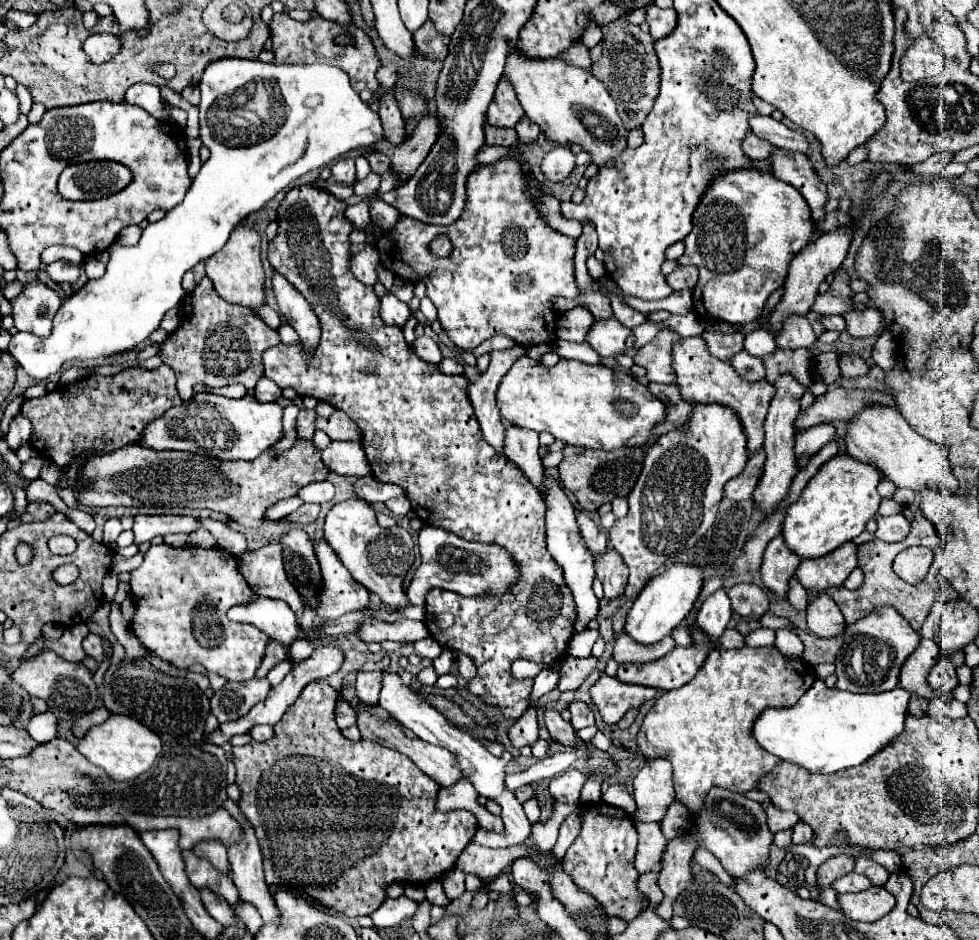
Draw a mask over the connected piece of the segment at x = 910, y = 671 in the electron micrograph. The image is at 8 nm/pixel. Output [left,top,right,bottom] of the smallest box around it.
[899,638,941,700]

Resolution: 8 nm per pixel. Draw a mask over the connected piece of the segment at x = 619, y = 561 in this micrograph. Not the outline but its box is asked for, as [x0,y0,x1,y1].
[595,546,629,598]

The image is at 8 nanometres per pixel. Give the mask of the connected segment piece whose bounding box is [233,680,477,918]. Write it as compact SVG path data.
M319 680L319 682L305 686L301 696L289 706L289 710L283 714L283 718L275 724L275 736L269 742L233 748L233 756L235 756L233 762L237 768L235 782L241 788L239 808L245 814L245 818L249 820L249 824L253 826L257 840L259 840L259 846L261 846L261 852L263 852L267 884L287 886L287 890L291 890L299 896L305 896L305 898L313 898L329 910L335 910L335 912L349 916L349 918L357 918L357 916L367 916L367 914L375 912L387 900L387 896L383 896L383 892L393 882L417 884L417 882L427 882L429 878L445 876L453 868L453 864L455 864L457 856L463 852L463 848L471 842L471 838L477 830L477 818L467 810L439 812L435 808L435 804L437 804L437 794L439 794L441 786L437 786L437 782L433 778L423 774L417 768L417 764L413 760L409 760L409 756L405 756L397 750L385 748L381 744L369 742L369 740L359 740L359 742L347 740L335 722L335 704L337 704L337 692L327 682Z

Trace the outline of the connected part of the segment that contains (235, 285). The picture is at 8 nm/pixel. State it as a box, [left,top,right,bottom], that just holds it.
[205,226,265,308]

